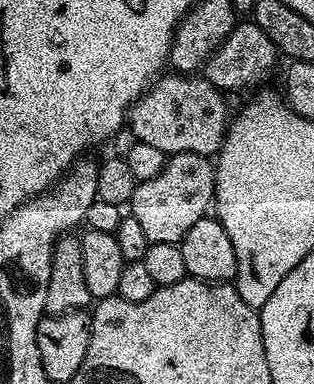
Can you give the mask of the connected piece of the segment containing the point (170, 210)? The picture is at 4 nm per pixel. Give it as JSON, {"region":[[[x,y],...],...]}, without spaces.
{"region":[[[175,153],[166,160],[155,179],[139,181],[133,192],[131,216],[139,219],[149,242],[178,244],[185,233],[210,212],[217,192],[214,162],[198,153]]]}

